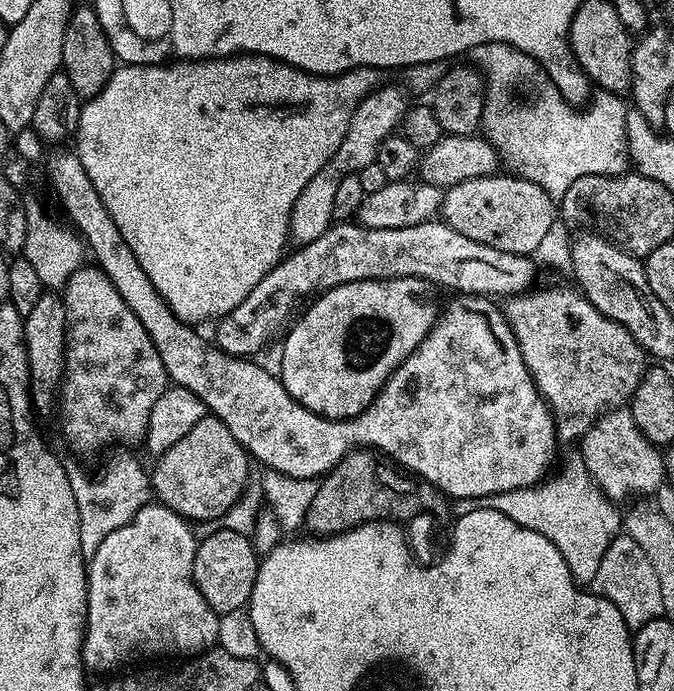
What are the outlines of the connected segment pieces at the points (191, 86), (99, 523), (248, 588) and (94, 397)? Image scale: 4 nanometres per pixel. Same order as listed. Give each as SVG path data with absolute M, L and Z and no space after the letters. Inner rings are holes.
M237 54L231 58L196 58L191 62L172 62L167 66L120 66L112 73L112 77L106 82L104 88L96 96L93 96L81 107L80 121L74 133L74 151L79 156L82 166L86 166L86 174L90 174L90 182L94 182L94 190L98 190L98 194L102 198L102 202L106 206L106 210L110 214L110 218L114 218L114 222L118 226L118 230L122 230L122 238L130 246L130 250L134 250L134 258L138 258L138 262L142 266L142 270L146 270L146 274L150 278L150 282L154 282L154 286L158 290L158 294L162 294L164 301L170 306L170 310L182 322L193 326L200 326L203 320L212 320L211 322L219 321L221 316L232 312L234 306L238 306L246 298L246 294L250 294L250 290L254 290L254 286L258 283L265 274L276 267L285 255L284 247L290 244L290 214L294 210L294 204L298 198L298 194L302 194L302 190L306 186L306 182L310 182L310 178L314 178L314 174L318 174L318 170L322 170L322 166L326 166L340 148L340 143L346 138L348 127L352 121L352 115L356 112L356 107L360 101L364 99L370 92L377 87L378 81L377 69L353 67L351 72L341 72L338 76L313 76L311 72L303 72L300 68L293 68L291 64L285 64L281 61L271 59L266 56L258 56L255 54ZM150 96L152 104L156 106L156 110L132 110L132 122L128 122L128 100L138 100Z
M120 450L104 464L104 469L97 476L91 476L80 464L67 465L70 478L70 490L74 490L74 502L78 502L78 522L80 523L80 537L82 538L82 554L86 558L92 557L94 550L102 546L102 538L118 526L126 526L138 514L138 510L149 503L153 495L149 473L134 457L131 451Z
M217 527L208 537L196 545L192 577L206 602L217 614L236 612L247 605L254 590L258 553L249 537L238 534L229 528Z
M81 266L76 269L74 274L70 274L70 278L64 284L62 289L62 297L66 310L66 322L68 323L68 343L64 350L64 378L60 381L58 389L58 412L60 408L60 424L64 427L64 436L76 448L88 452L91 448L96 448L99 444L112 444L115 440L121 440L121 445L132 446L135 440L138 442L145 439L147 424L150 422L150 412L154 407L154 402L164 391L170 387L170 381L166 374L166 366L162 366L162 358L158 354L158 350L154 346L154 342L150 338L150 334L146 334L146 330L142 326L142 322L134 314L134 310L130 310L130 306L126 306L126 302L122 298L122 294L118 294L118 290L114 286L114 282L110 282L110 278L104 273L99 266Z

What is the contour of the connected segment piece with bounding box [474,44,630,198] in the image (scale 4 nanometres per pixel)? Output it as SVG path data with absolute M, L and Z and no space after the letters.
M483 44L475 49L475 67L486 81L486 99L484 102L483 135L496 149L497 157L509 164L515 175L523 180L542 186L552 197L559 198L578 178L583 176L619 176L630 168L626 132L626 104L615 92L597 91L596 97L589 102L588 108L579 112L571 108L558 93L552 92L548 100L516 101L516 91L523 80L528 80L538 69L537 61L509 44Z

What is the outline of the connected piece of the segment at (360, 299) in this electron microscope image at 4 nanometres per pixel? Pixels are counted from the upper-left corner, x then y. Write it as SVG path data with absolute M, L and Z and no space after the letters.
M399 276L387 282L359 280L341 284L339 289L327 289L320 298L324 300L315 301L316 308L305 310L304 317L292 330L292 340L286 341L280 352L278 375L284 389L299 404L308 405L312 412L327 420L351 420L359 412L365 412L396 365L423 342L436 324L436 292L433 285L417 276Z

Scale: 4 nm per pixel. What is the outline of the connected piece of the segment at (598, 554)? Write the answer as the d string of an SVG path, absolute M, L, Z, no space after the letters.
M572 450L558 475L550 476L546 481L529 488L480 495L476 499L453 497L449 501L449 515L453 519L470 514L471 511L495 510L518 525L542 534L557 546L571 572L572 580L580 586L593 583L609 544L621 533L622 514L615 508L615 503L593 481L586 469L585 459L578 450Z

